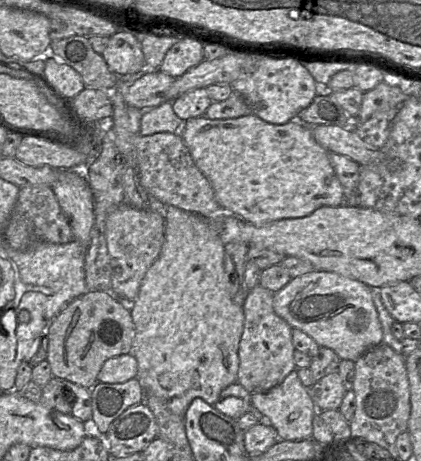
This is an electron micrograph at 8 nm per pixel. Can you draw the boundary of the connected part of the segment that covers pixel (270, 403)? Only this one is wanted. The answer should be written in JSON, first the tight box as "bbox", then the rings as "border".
{"bbox":[250,369,317,441],"border":[[[296,369],[290,372],[277,386],[265,391],[250,394],[251,406],[256,408],[272,425],[281,440],[299,441],[312,438],[312,420],[317,413],[315,404],[297,375]]]}

